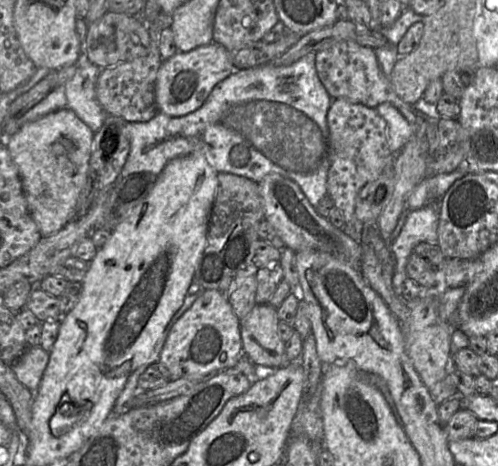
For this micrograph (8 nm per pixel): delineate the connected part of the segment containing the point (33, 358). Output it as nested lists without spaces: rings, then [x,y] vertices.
[[[41,346],[28,347],[13,364],[16,378],[30,391],[36,393],[49,362],[49,353]]]

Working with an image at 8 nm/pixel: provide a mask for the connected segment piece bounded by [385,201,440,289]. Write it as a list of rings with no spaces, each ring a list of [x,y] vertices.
[[[440,201],[439,206],[428,205],[417,210],[409,211],[407,213],[405,223],[397,238],[392,242],[385,241],[395,260],[394,273],[392,277],[392,285],[394,289],[399,289],[408,277],[406,272],[406,265],[413,249],[422,242],[437,243],[439,216]]]

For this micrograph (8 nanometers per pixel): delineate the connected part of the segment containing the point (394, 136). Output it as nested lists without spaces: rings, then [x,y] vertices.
[[[384,102],[376,108],[387,123],[387,143],[393,154],[399,152],[413,136],[413,129],[401,112],[392,104]]]

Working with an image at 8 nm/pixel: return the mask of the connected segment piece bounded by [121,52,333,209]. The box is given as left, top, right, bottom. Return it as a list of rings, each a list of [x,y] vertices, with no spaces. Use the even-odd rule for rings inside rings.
[[[310,52],[289,66],[274,66],[268,62],[252,68],[235,70],[227,78],[215,85],[201,107],[187,115],[174,117],[159,112],[149,121],[129,122],[128,132],[130,137],[130,152],[121,171],[121,177],[126,177],[138,172],[150,172],[158,176],[170,160],[189,155],[193,152],[201,152],[204,154],[209,165],[217,172],[227,172],[243,176],[256,183],[259,183],[267,174],[280,174],[283,177],[294,181],[300,187],[310,204],[316,209],[321,198],[327,195],[327,176],[330,167],[330,143],[327,126],[327,113],[333,99],[318,77],[315,67],[315,55],[316,52]]]

